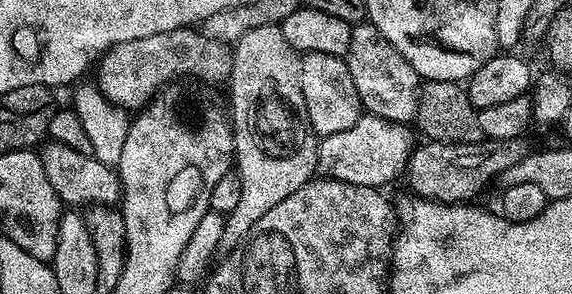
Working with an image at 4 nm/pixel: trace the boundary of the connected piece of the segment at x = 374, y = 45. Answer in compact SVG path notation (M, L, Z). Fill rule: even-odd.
M363 20L351 25L350 31L352 44L348 44L348 52L344 57L348 72L352 72L356 92L362 98L363 111L384 120L413 123L418 113L420 79L412 64L408 64L408 60L404 60L398 49L375 26L370 25L369 21Z

